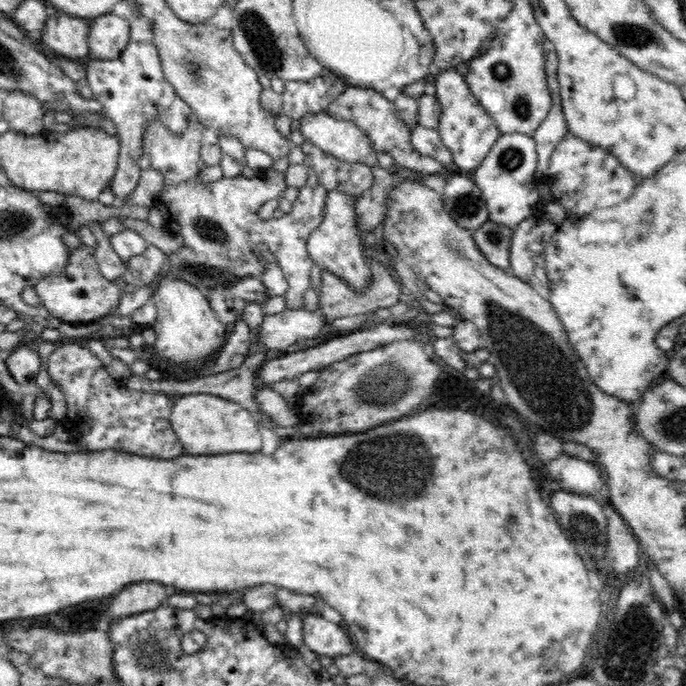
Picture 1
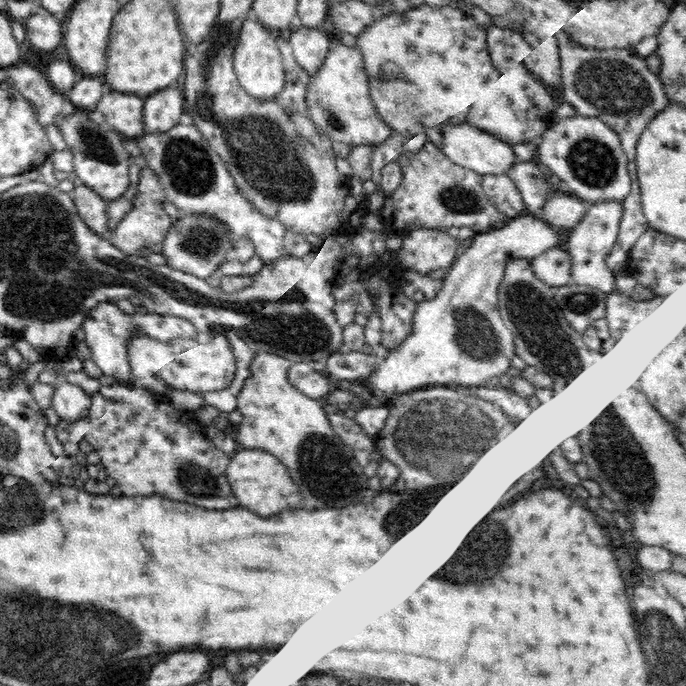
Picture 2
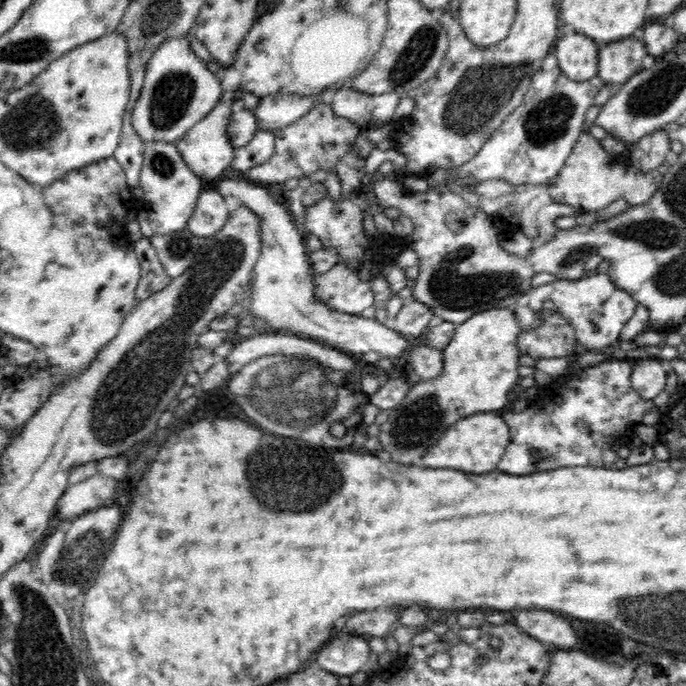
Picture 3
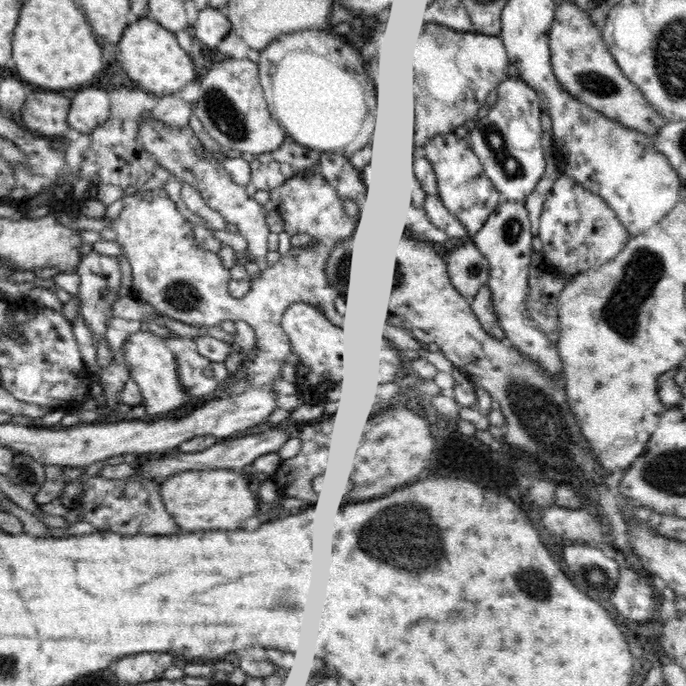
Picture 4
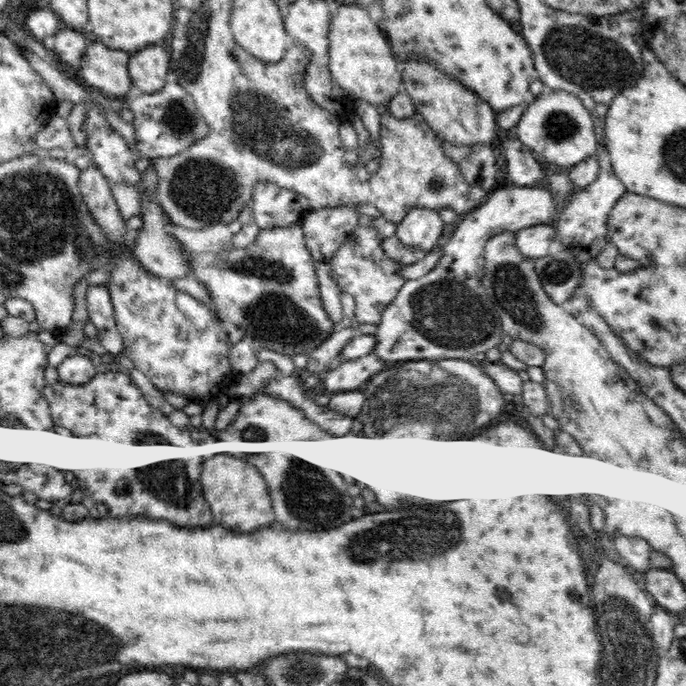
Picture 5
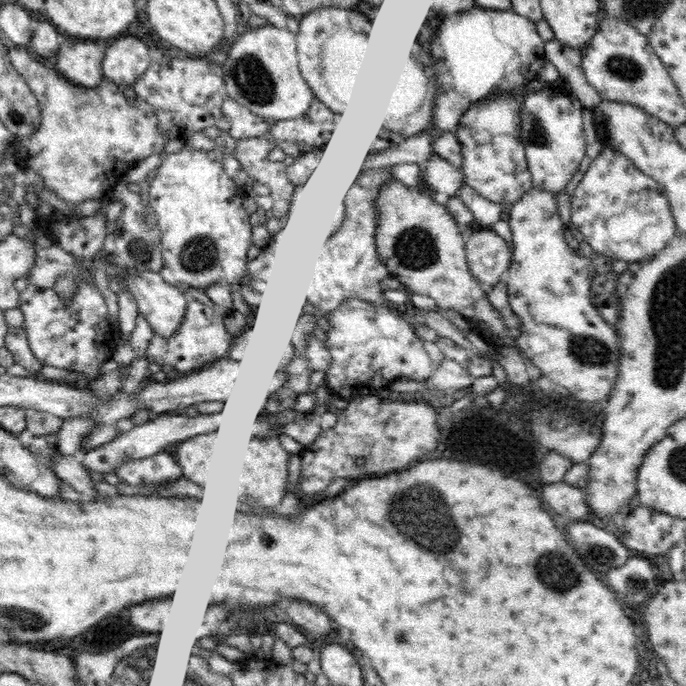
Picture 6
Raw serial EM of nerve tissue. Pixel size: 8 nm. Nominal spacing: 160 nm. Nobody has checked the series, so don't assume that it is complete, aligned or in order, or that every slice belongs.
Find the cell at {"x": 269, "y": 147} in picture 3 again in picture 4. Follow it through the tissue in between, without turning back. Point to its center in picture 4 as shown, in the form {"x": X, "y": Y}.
{"x": 434, "y": 210}

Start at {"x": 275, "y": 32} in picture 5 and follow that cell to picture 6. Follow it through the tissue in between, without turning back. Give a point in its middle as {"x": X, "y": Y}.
{"x": 183, "y": 12}

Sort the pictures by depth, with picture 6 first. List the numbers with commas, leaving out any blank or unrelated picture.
6, 4, 1, 3, 2, 5

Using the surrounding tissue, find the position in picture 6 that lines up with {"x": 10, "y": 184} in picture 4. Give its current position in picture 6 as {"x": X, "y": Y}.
{"x": 43, "y": 136}

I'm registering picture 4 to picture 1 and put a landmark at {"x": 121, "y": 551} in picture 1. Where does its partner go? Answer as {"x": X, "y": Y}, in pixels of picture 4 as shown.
{"x": 114, "y": 629}

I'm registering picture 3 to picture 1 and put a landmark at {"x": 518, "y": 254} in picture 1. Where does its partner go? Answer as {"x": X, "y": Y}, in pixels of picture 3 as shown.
{"x": 162, "y": 267}

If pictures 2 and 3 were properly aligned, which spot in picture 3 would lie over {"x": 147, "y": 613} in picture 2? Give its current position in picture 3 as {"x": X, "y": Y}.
{"x": 585, "y": 578}

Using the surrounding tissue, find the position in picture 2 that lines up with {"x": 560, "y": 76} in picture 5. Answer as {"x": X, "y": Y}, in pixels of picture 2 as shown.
{"x": 591, "y": 110}

